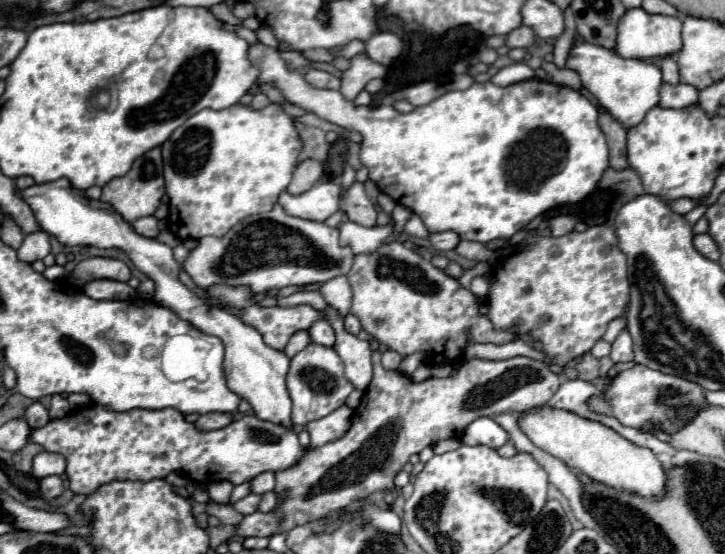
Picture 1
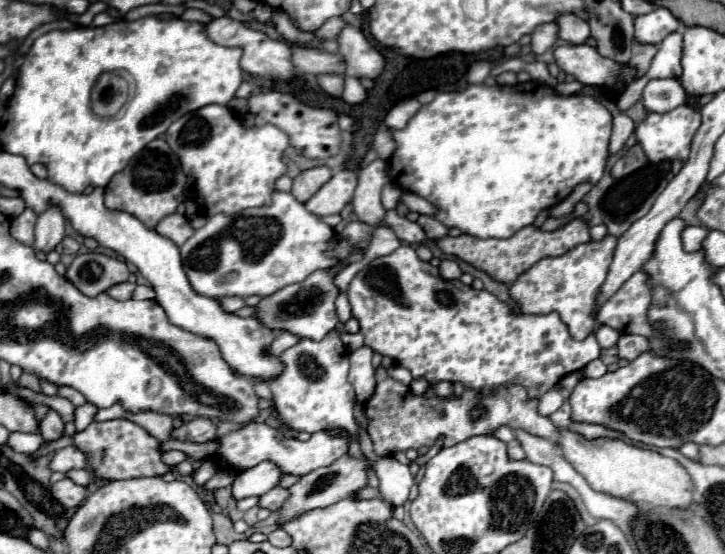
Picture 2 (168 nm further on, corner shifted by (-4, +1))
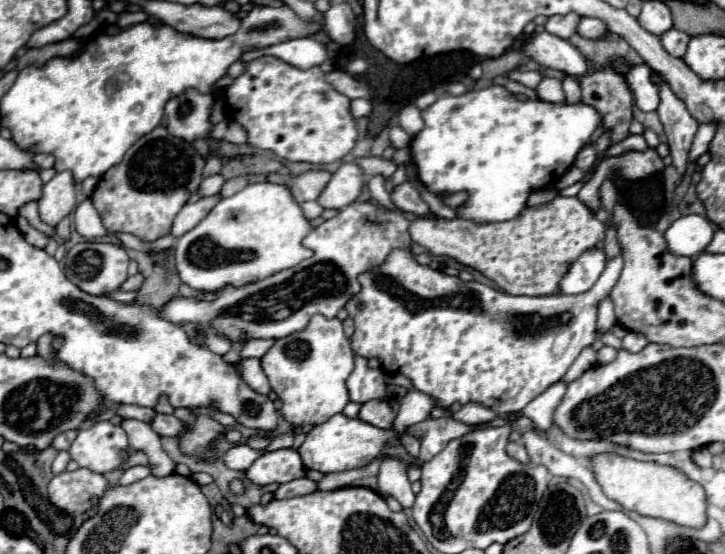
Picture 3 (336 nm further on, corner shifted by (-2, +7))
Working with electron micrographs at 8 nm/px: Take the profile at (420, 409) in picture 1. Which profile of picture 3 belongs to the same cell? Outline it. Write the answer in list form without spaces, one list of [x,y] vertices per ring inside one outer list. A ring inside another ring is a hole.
[[[442,416],[442,418],[426,418],[424,422],[410,426],[406,434],[420,440],[420,458],[426,462],[434,458],[450,440],[462,438],[464,434],[476,428],[482,428],[482,426],[468,426],[450,416]]]

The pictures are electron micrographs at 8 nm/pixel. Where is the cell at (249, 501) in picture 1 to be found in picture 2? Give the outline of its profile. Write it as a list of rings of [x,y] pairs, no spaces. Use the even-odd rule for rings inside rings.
[[[274,488],[270,492],[266,492],[264,496],[260,496],[260,508],[268,508],[268,510],[278,510],[288,498],[288,488]]]

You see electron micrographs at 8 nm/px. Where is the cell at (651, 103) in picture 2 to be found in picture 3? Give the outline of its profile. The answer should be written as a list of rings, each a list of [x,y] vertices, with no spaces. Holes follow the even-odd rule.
[[[648,64],[634,66],[626,80],[634,92],[634,102],[642,112],[654,112],[660,104],[660,86],[652,82],[652,68]]]

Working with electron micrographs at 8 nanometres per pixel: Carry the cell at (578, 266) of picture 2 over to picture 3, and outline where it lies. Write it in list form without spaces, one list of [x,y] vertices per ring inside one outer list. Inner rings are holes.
[[[590,248],[580,258],[576,258],[566,274],[562,276],[558,290],[560,294],[582,294],[592,288],[592,284],[598,280],[606,266],[606,252],[602,248]]]

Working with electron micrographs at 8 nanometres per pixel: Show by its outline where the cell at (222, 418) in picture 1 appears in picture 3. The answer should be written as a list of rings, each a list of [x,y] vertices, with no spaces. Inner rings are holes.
[[[156,414],[156,418],[152,420],[150,426],[160,436],[172,436],[172,438],[180,436],[184,432],[184,428],[186,428],[182,420],[178,420],[176,416],[168,416],[168,414]]]

